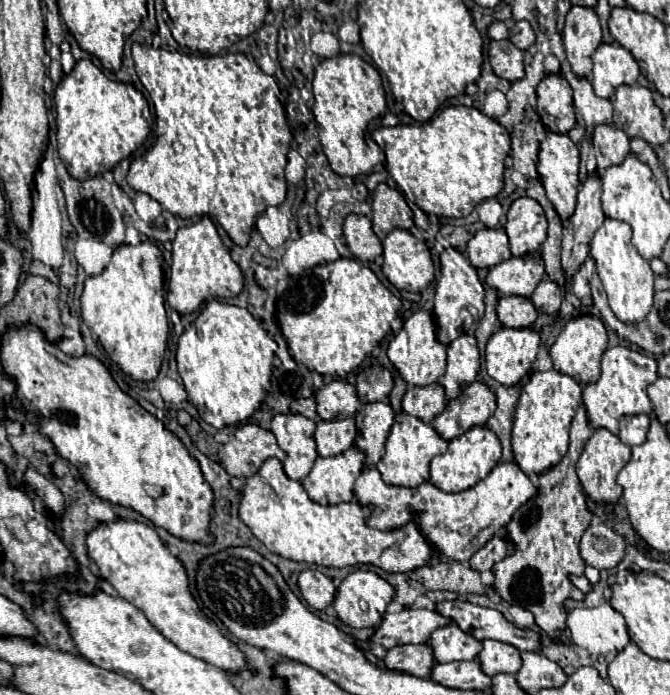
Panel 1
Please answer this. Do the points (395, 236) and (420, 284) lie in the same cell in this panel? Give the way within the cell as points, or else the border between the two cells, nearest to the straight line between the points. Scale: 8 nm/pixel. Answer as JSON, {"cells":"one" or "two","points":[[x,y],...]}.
{"cells":"one","points":[[409,242],[409,256],[412,264]]}

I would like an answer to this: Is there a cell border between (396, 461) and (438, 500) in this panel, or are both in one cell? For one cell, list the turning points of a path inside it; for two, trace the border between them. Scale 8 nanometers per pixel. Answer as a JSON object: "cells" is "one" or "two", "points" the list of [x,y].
{"cells":"two","points":[[376,466],[377,470],[381,473],[383,482],[391,486],[416,488],[416,485],[421,485],[424,481],[430,481]]}

